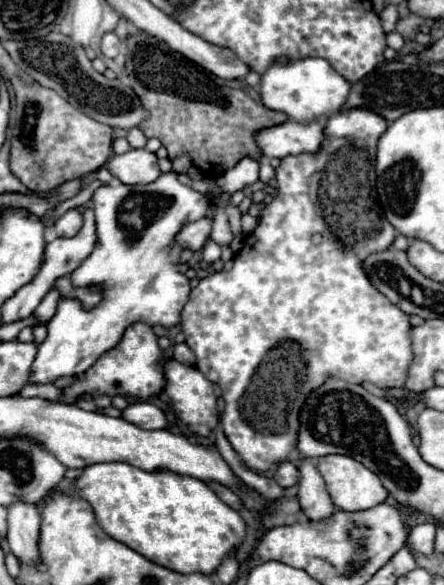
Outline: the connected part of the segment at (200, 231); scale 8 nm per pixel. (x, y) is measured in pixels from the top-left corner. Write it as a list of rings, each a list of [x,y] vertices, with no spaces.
[[[203,217],[203,219],[195,221],[195,223],[185,225],[177,233],[177,243],[181,243],[185,249],[191,249],[191,251],[203,249],[203,245],[211,237],[211,225],[213,225],[213,221],[209,217]]]

